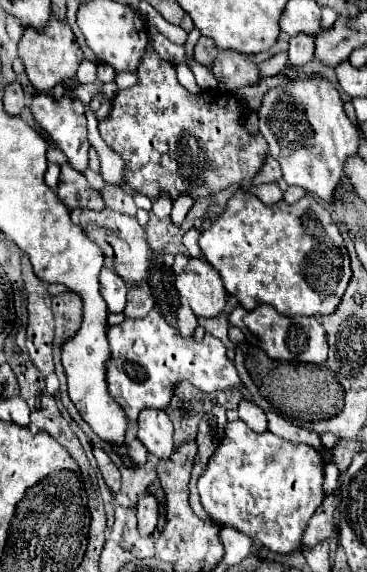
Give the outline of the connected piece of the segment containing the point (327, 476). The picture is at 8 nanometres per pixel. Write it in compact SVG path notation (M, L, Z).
M327 463L324 466L323 491L325 496L332 494L339 486L339 471L334 463Z

